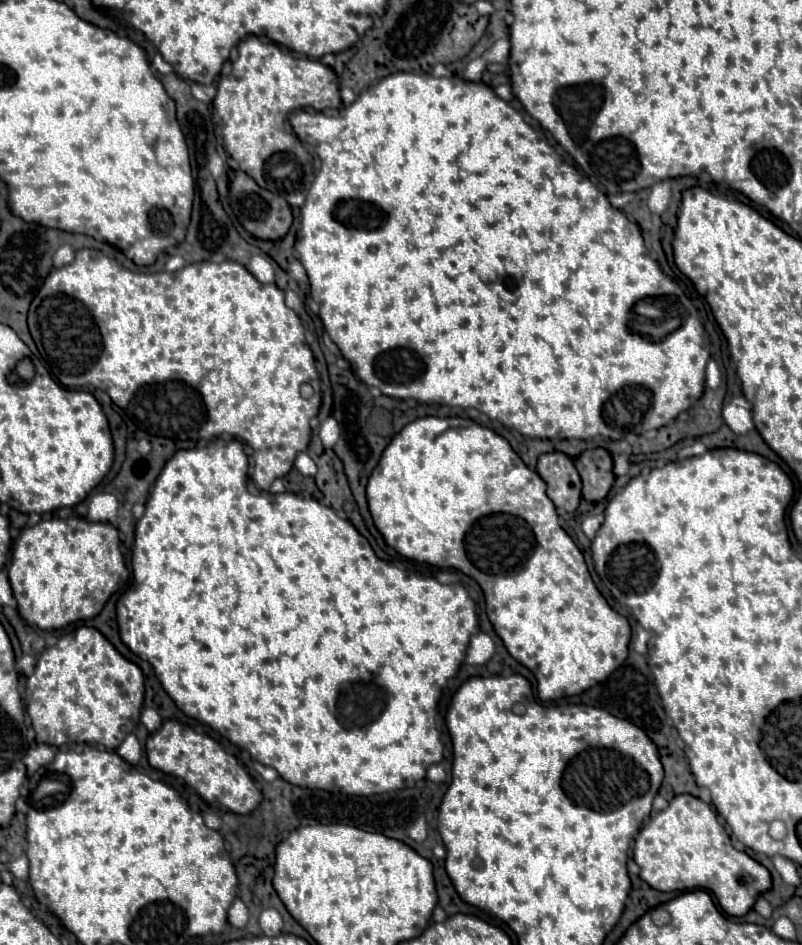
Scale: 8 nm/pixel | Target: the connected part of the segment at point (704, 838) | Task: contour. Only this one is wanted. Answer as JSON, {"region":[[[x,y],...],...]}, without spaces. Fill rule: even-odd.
{"region":[[[692,794],[674,796],[666,810],[658,812],[650,818],[650,822],[636,836],[634,860],[640,866],[640,878],[646,880],[652,888],[662,890],[662,892],[694,890],[694,888],[710,890],[718,898],[724,912],[728,912],[730,916],[744,916],[754,906],[756,898],[772,888],[770,872],[760,862],[750,858],[746,852],[736,850],[730,844],[730,836],[718,822],[716,812],[706,802],[702,802],[700,798],[696,798]]]}

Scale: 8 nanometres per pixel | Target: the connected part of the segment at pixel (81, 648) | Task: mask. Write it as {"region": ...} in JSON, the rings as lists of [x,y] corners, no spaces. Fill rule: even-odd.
{"region":[[[80,626],[78,630],[62,636],[54,646],[42,652],[34,674],[26,682],[24,698],[32,728],[36,732],[36,742],[46,742],[58,748],[76,742],[96,742],[114,750],[136,728],[140,720],[144,676],[142,670],[134,662],[126,660],[96,628]]]}

